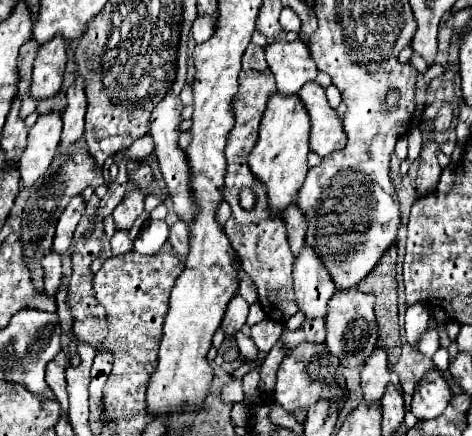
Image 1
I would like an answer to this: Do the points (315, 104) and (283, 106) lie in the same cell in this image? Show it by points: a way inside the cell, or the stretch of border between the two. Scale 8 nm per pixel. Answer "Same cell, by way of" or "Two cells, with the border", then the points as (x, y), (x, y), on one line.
Two cells, with the border (297, 94), (297, 96), (300, 98), (301, 104), (304, 104), (304, 107), (308, 112), (310, 122), (309, 146), (311, 150)

